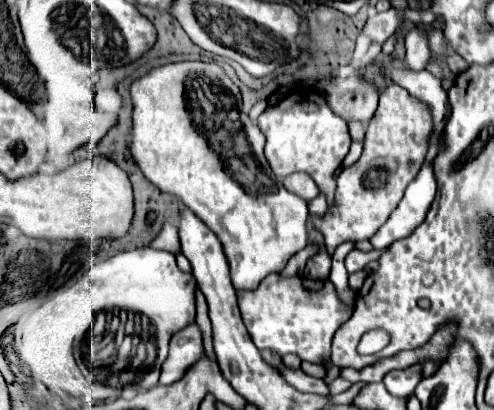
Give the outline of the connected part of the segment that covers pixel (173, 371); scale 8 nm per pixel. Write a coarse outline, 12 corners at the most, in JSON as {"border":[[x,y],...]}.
{"border":[[198,324],[172,336],[160,384],[182,380],[204,354]]}

